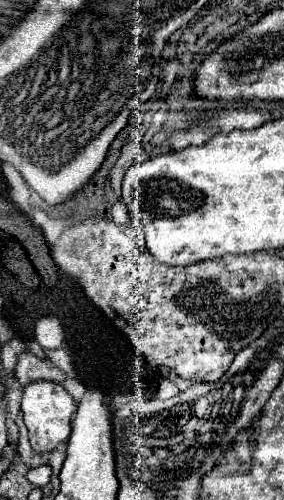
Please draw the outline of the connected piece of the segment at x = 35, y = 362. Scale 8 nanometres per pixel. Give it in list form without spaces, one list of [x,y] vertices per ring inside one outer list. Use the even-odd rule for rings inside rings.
[[[26,351],[26,353],[22,353],[18,357],[16,379],[22,385],[28,385],[28,383],[38,381],[38,379],[54,381],[54,383],[64,383],[66,381],[66,373],[60,371],[56,365],[52,365],[48,359],[38,359],[30,351]]]

